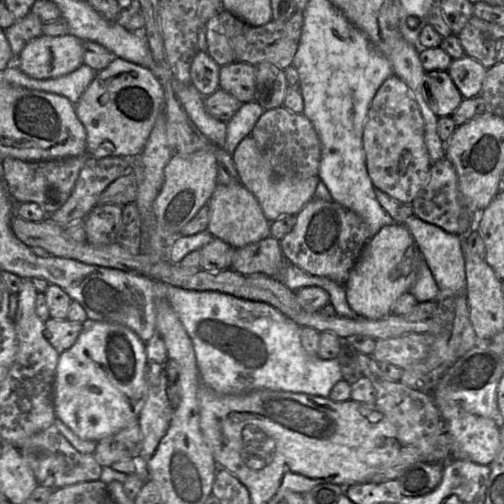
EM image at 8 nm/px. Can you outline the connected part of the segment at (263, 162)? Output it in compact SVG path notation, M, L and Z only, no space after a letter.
M251 135L246 136L239 143L232 158L241 183L256 197L270 223L282 216L296 216L315 197L317 185L321 181L318 175L304 180L288 180L277 176Z

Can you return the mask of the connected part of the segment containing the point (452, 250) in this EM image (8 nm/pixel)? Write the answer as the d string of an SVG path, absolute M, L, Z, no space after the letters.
M413 215L403 221L420 249L434 279L441 290L442 297L451 297L466 293L465 259L461 249L459 235L448 233L442 228L427 223Z

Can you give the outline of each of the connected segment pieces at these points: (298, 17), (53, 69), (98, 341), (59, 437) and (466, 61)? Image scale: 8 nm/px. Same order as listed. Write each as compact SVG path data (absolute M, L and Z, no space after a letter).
M223 9L218 17L233 49L235 62L244 62L253 66L262 62L269 62L281 70L292 65L301 38L304 21L303 11L296 10L286 22L271 20L262 26L248 25Z
M69 34L56 37L42 35L25 45L14 64L33 79L55 79L83 64L83 42Z
M87 321L76 342L59 354L53 383L56 418L80 439L97 442L138 422L147 397L145 364L145 343L131 329L116 323Z
M54 424L25 440L18 449L33 470L40 486L59 489L77 483L97 481L102 473L103 467L95 460L94 454L78 452Z
M467 55L452 60L447 70L464 99L480 95L486 71L479 61Z

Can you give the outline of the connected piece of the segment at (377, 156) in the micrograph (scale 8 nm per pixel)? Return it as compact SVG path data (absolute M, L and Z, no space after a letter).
M394 74L382 83L370 104L363 132L363 146L367 171L374 187L401 204L411 204L428 182L432 162L425 145L425 126L420 108L406 83Z

